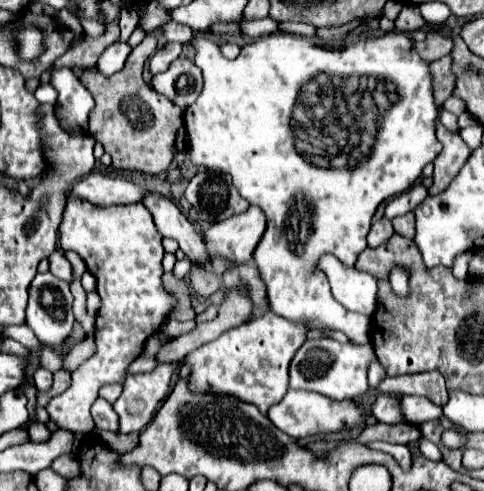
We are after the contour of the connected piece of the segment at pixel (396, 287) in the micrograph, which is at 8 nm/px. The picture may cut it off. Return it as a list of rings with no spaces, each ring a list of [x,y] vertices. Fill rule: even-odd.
[[[395,266],[393,270],[391,270],[391,276],[389,276],[389,286],[393,288],[393,294],[395,296],[399,296],[399,298],[407,298],[407,294],[409,294],[409,270],[405,270],[405,268],[399,268],[399,266]]]

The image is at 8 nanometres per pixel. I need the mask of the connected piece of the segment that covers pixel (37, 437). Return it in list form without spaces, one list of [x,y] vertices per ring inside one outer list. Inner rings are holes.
[[[33,422],[27,432],[29,432],[29,440],[31,442],[47,442],[51,438],[51,434],[47,432],[47,428],[43,424],[39,424],[39,422]]]

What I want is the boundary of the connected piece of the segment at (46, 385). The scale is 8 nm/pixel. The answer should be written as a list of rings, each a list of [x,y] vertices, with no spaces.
[[[37,368],[37,370],[35,370],[35,374],[33,374],[33,382],[35,382],[37,390],[45,392],[45,390],[49,390],[49,388],[51,388],[53,374],[51,374],[49,370],[45,370],[45,368]]]

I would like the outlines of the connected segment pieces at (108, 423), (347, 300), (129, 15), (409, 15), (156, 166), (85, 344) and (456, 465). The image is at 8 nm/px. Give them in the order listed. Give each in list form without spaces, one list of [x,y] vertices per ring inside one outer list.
[[[97,398],[93,408],[91,408],[91,414],[93,414],[97,430],[113,430],[113,432],[117,432],[117,416],[115,416],[113,406],[107,400]]]
[[[333,254],[321,256],[315,268],[327,276],[331,294],[341,306],[365,316],[371,316],[375,312],[377,286],[373,274],[361,272],[355,266],[345,266]]]
[[[123,8],[121,9],[121,15],[120,15],[119,21],[120,21],[119,22],[119,27],[120,27],[119,42],[127,41],[138,24],[139,15],[132,8]]]
[[[403,6],[403,10],[395,18],[394,25],[401,32],[409,32],[411,26],[423,26],[423,16],[419,14],[417,6]]]
[[[147,34],[139,46],[133,48],[125,68],[113,76],[103,76],[91,68],[81,74],[83,86],[91,92],[95,106],[89,112],[89,132],[103,144],[105,152],[111,154],[117,170],[139,170],[145,174],[165,172],[173,160],[175,134],[183,126],[183,110],[177,108],[169,98],[153,92],[143,80],[143,68],[149,56],[157,48],[157,38]]]
[[[89,334],[83,342],[75,344],[73,350],[65,356],[65,360],[63,360],[63,364],[61,364],[61,370],[65,370],[65,372],[77,370],[93,352],[95,352],[95,340],[93,340],[93,336]]]
[[[443,446],[443,462],[447,464],[447,466],[451,466],[453,470],[457,470],[457,472],[461,472],[463,470],[463,464],[461,464],[461,456],[463,456],[463,450],[465,448],[461,448],[461,450],[455,450],[455,452],[449,452],[445,446]]]

